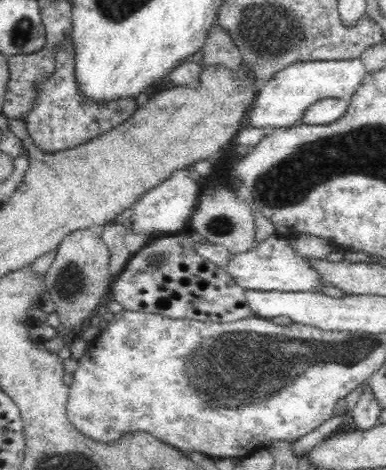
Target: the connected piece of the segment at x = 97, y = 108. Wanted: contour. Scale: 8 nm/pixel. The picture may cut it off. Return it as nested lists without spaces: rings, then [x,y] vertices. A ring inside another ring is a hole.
[[[62,35],[54,47],[53,69],[34,83],[34,96],[27,111],[27,131],[37,148],[44,152],[61,151],[75,147],[129,118],[135,111],[137,97],[125,97],[111,103],[86,103],[77,89],[73,37]]]

